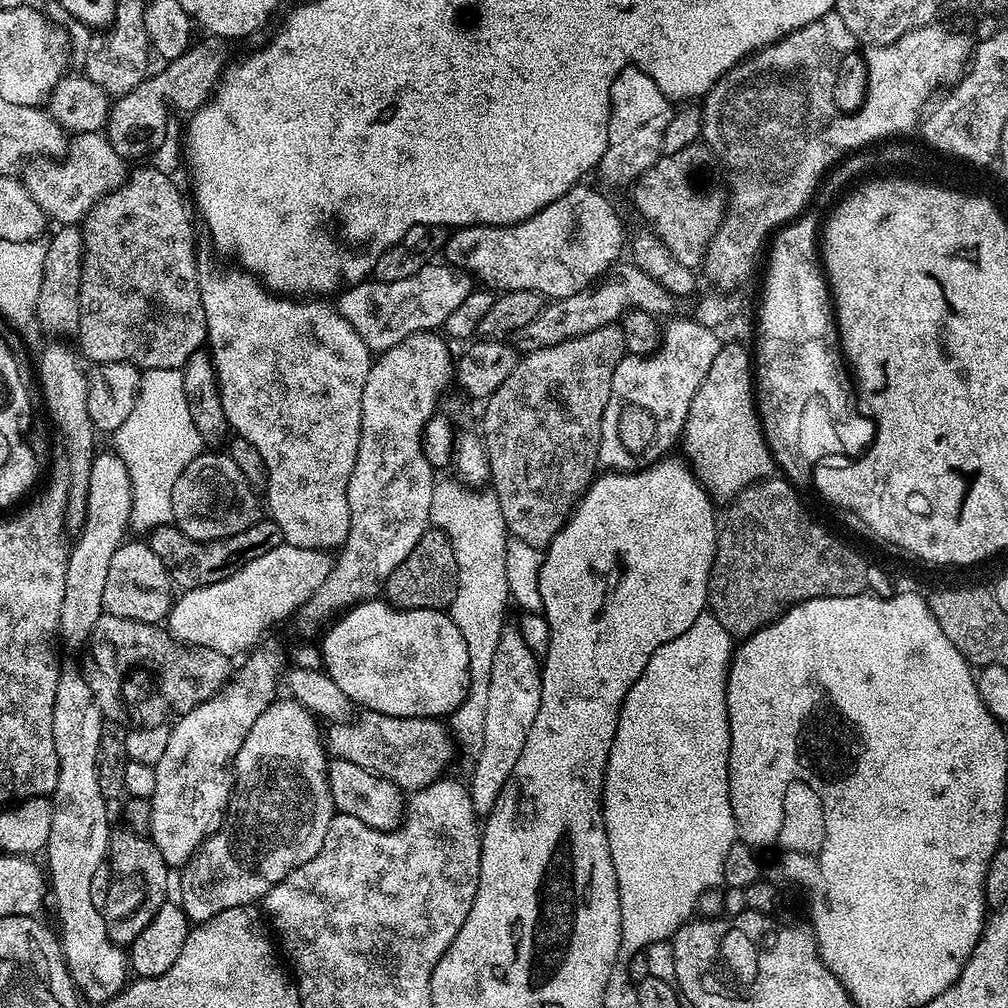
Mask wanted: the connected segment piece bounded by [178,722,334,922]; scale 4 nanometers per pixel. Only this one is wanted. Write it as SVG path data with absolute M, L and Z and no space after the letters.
M254 722L234 761L234 779L223 825L200 845L200 851L183 869L178 900L189 921L203 922L222 910L252 906L255 900L256 903L263 901L273 884L282 882L282 878L318 854L324 845L334 807L330 792L324 795L324 800L316 800L316 788L312 788L312 780L306 777L308 772L304 772L304 764L300 764L296 756L284 754L284 748L276 748L276 744L272 744L272 732L264 732L260 723Z

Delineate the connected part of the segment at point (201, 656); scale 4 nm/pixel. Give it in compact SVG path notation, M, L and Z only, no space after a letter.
M112 610L105 611L98 618L92 631L90 649L92 648L92 660L96 663L95 671L102 673L104 680L116 680L116 660L127 657L145 661L156 674L163 674L164 680L168 680L168 696L172 696L171 711L176 714L194 710L229 681L234 672L234 664L232 666L228 661L231 659L225 653L201 644L182 644L163 627L152 622L147 623L123 620L122 617L115 616Z

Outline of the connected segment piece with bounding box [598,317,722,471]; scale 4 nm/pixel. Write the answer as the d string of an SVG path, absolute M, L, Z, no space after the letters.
M689 317L670 321L663 327L659 349L650 355L623 355L616 364L610 382L610 398L603 411L599 463L608 470L637 471L656 463L672 444L679 441L685 420L689 414L690 402L697 393L702 379L719 359L722 341L715 329L710 329L700 321Z

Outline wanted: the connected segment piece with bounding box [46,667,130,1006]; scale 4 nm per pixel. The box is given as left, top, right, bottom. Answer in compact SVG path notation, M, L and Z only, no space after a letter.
M65 667L58 678L54 700L52 725L60 769L58 786L50 794L52 825L46 849L46 870L50 875L51 895L52 892L56 895L56 916L60 919L58 939L64 954L64 965L68 967L68 973L76 984L77 993L87 1003L89 1000L96 1006L103 1006L106 1001L113 1000L124 989L130 976L129 957L121 945L110 938L103 911L96 908L90 899L90 882L105 863L110 839L109 805L102 790L98 790L96 765L98 734L102 734L105 719L89 677L87 680L82 673Z

